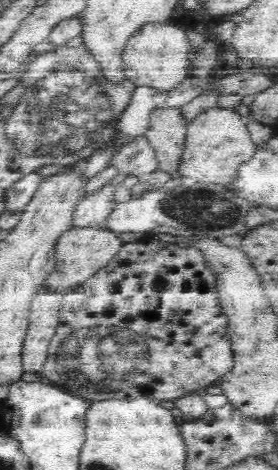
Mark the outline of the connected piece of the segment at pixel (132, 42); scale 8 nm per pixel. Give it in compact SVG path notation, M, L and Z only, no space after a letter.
M146 21L125 40L118 57L121 60L121 70L125 78L134 81L138 88L149 86L169 89L185 79L189 48L190 44L184 33L184 27L180 28L167 21Z

